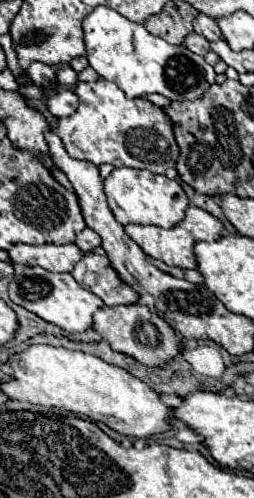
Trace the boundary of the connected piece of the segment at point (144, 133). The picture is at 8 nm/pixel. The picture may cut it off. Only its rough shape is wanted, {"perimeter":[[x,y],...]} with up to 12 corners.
{"perimeter":[[102,77],[54,129],[72,159],[176,167],[170,117]]}

